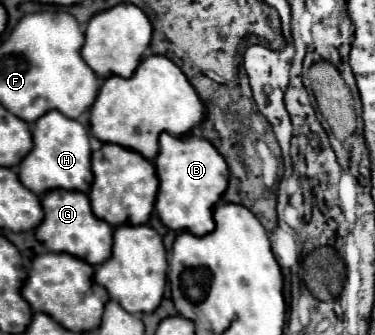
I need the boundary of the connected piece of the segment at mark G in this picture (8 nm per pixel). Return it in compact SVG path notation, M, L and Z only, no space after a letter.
M51 190L41 196L41 206L43 206L45 218L35 228L35 238L49 252L67 252L71 256L85 260L91 266L101 264L101 260L109 256L109 244L113 244L113 238L111 238L113 226L93 216L87 194L71 192L71 190Z

